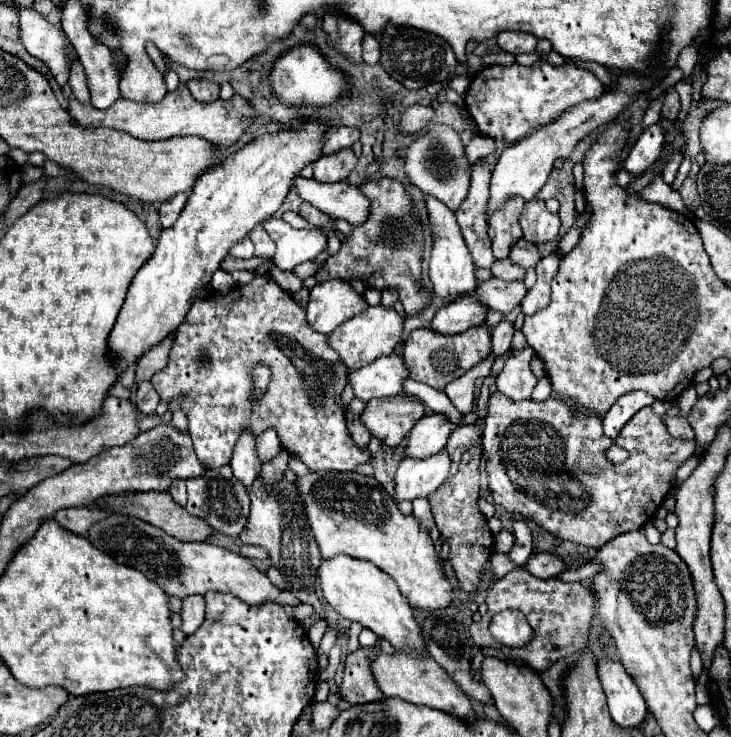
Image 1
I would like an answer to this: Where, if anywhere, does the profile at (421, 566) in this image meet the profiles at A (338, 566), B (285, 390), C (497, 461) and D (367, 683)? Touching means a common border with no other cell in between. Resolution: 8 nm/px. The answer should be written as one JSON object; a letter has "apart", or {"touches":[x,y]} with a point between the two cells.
{"A":{"touches":[380,570]},"B":{"touches":[330,470]},"C":"apart","D":"apart"}

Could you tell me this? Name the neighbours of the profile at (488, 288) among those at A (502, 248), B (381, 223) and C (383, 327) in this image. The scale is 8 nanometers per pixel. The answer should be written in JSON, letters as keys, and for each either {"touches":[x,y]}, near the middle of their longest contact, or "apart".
{"A":"apart","B":"apart","C":"apart"}

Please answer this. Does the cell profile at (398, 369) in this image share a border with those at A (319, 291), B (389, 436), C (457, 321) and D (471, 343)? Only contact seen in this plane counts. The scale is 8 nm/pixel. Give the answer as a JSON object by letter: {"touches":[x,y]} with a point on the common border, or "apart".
{"A":"apart","B":{"touches":[384,396]},"C":"apart","D":{"touches":[405,366]}}

